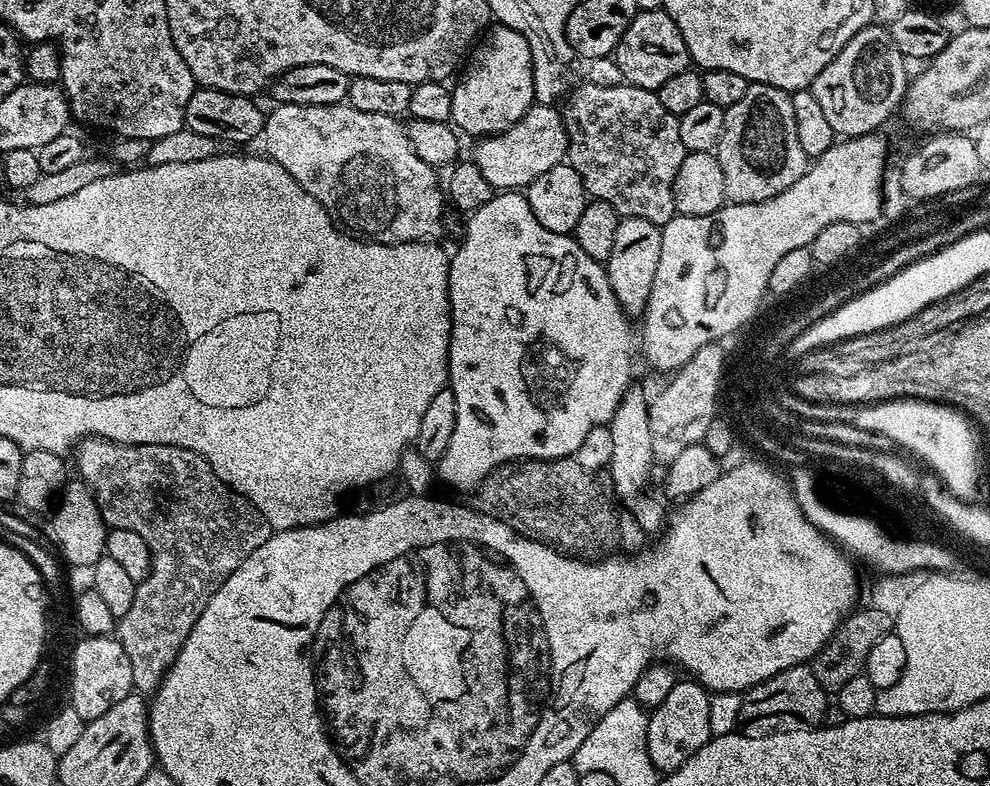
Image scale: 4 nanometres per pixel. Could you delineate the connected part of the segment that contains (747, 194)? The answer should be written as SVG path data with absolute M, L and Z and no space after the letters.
M749 83L746 94L724 109L724 125L714 155L722 166L722 178L726 178L726 197L733 204L762 202L794 186L809 167L810 157L798 143L791 95L783 88Z

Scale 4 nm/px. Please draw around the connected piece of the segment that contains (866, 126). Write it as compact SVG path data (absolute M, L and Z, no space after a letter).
M873 22L858 30L858 34L854 34L854 38L850 38L850 42L842 46L834 62L830 62L830 66L826 66L826 70L822 70L818 78L814 78L810 90L814 98L818 98L822 111L826 113L826 118L836 131L837 137L866 136L880 130L895 112L897 115L898 109L903 105L904 94L908 91L910 83L910 71L908 72L907 66L909 67L906 57L898 50L898 46L894 46L891 31L885 25Z

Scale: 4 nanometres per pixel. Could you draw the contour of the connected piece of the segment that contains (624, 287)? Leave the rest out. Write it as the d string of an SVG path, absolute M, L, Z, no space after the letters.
M623 217L614 238L614 250L606 261L608 287L616 295L616 303L629 317L639 317L654 286L654 274L658 274L658 258L662 258L661 225L646 222L646 218Z

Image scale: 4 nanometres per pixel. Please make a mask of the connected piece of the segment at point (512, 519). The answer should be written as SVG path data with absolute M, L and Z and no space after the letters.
M574 458L562 460L518 460L502 467L485 476L475 489L475 503L479 511L489 513L510 526L521 536L528 536L532 540L543 540L565 553L576 558L591 557L591 552L596 552L608 540L608 535L613 535L618 524L618 516L612 513L612 504L608 501L609 493L600 489L597 477L587 472Z

